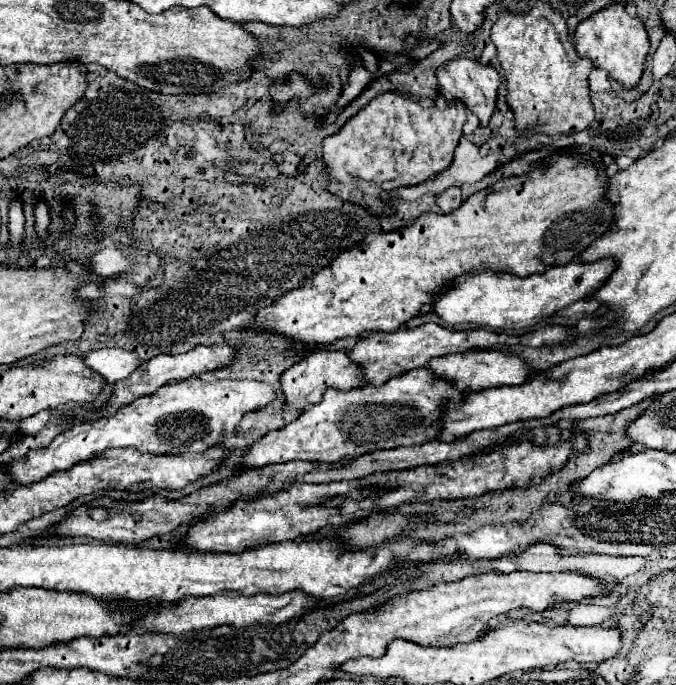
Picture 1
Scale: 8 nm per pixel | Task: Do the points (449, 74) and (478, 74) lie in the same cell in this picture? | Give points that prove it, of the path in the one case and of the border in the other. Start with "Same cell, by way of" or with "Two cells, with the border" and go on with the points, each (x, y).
Same cell, by way of (472, 70)

